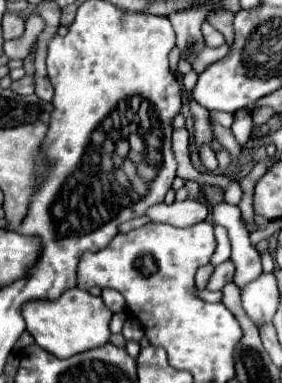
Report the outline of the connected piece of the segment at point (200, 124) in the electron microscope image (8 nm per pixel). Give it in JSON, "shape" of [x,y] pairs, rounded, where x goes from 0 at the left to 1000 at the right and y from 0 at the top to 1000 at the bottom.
{"shape":[[[674,264],[674,285],[688,295],[688,352],[695,352],[695,373],[716,379],[730,368],[752,368],[752,337],[745,337],[745,321],[738,321],[745,295],[723,279],[709,279],[695,264]]]}

